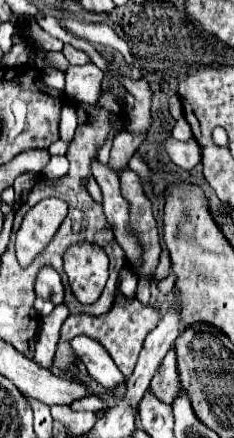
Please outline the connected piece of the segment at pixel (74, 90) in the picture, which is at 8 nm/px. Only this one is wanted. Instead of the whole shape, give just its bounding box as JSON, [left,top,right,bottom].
[65,63,103,105]

